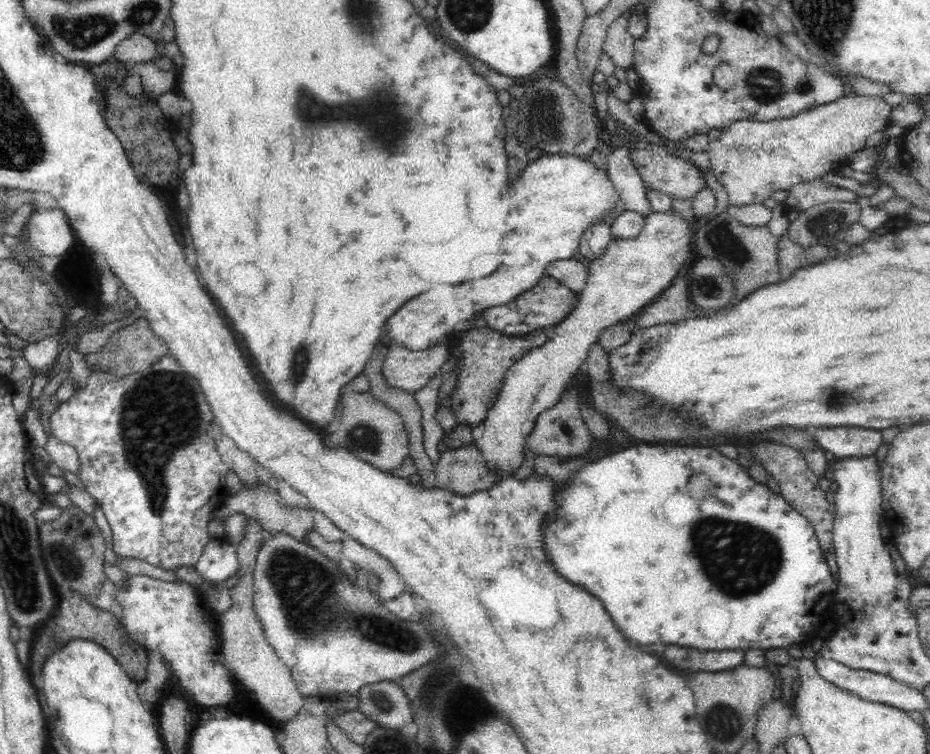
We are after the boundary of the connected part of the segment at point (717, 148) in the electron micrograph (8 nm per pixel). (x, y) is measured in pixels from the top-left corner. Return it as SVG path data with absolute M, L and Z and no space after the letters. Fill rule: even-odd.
M844 96L838 100L809 108L792 118L774 119L768 122L740 120L721 132L717 141L709 145L711 170L722 184L729 198L729 206L762 205L778 190L790 190L795 184L820 179L827 172L838 172L849 164L854 152L866 149L866 140L874 132L884 131L889 124L891 107L883 98L868 96Z

